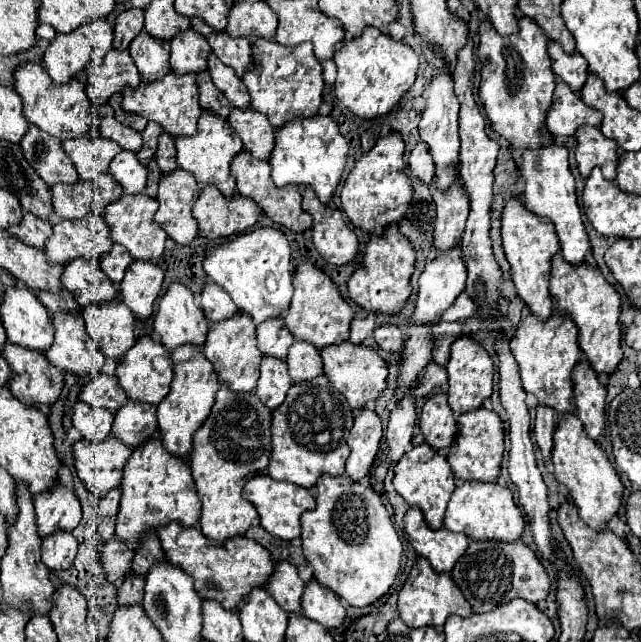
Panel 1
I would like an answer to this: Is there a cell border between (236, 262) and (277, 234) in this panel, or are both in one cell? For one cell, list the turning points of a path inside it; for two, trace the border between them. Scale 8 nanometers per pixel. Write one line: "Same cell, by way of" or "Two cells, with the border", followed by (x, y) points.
Same cell, by way of (244, 249)

